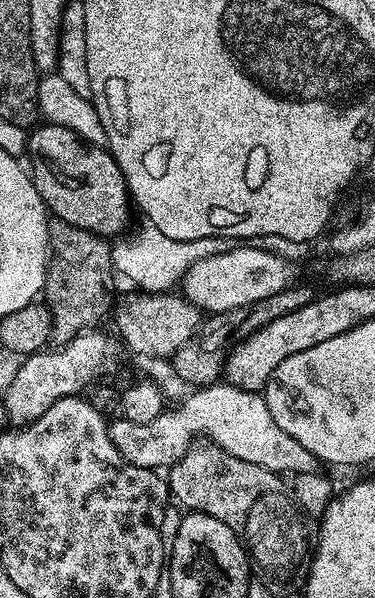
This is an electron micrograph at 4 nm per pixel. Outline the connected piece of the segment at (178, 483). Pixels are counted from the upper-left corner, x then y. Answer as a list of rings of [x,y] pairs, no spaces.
[[[208,447],[190,448],[181,461],[168,469],[167,483],[172,499],[182,509],[211,514],[211,518],[219,518],[219,522],[225,524],[233,520],[233,516],[245,516],[241,504],[233,504],[233,484],[257,484],[257,472],[245,468],[245,463],[237,464],[239,458],[227,454],[222,448]]]

